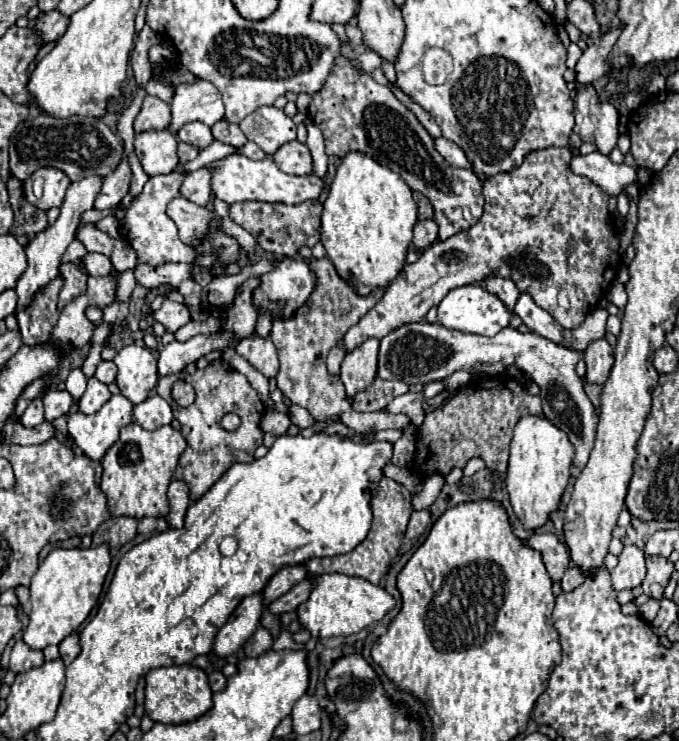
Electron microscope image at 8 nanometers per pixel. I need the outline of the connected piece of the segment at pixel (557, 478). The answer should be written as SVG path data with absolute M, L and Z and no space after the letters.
M526 414L518 420L514 428L514 438L510 442L510 462L506 488L510 494L510 504L514 514L524 524L524 528L536 530L548 520L548 514L558 508L562 492L570 478L570 464L574 458L574 446L568 434L554 426L546 416Z

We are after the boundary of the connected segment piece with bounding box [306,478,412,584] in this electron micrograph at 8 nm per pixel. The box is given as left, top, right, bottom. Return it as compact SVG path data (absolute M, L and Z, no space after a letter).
M382 478L370 500L374 520L372 520L372 528L370 528L368 536L364 538L364 542L360 542L348 554L340 554L340 556L332 556L332 558L310 558L306 562L308 572L310 574L336 574L338 572L338 574L358 576L372 584L378 584L384 578L384 574L388 572L390 564L398 558L398 548L402 544L404 532L408 526L408 518L412 514L410 498L412 498L412 494L402 484L398 484L390 478Z

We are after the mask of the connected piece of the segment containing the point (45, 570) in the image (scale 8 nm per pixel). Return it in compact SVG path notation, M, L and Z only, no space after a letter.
M106 544L98 548L56 548L40 564L30 584L30 622L24 628L22 640L32 650L44 650L50 644L60 644L68 634L76 632L78 626L88 618L92 608L98 604L106 572L110 568L110 552Z

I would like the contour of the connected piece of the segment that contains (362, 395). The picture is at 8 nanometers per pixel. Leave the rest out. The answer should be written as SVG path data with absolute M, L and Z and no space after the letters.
M376 378L368 390L358 392L352 398L352 408L358 412L376 412L376 410L382 410L384 406L388 406L392 398L406 394L406 392L408 392L408 384L404 384L404 382Z

